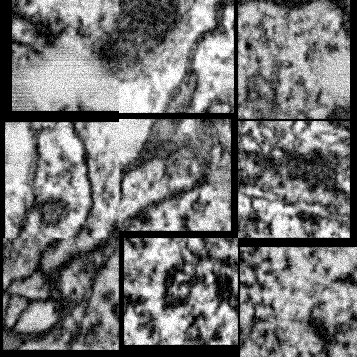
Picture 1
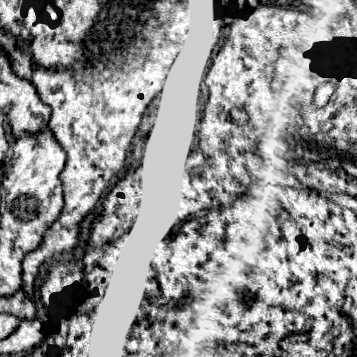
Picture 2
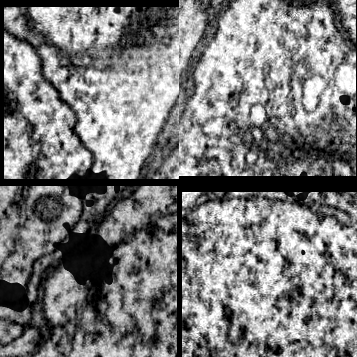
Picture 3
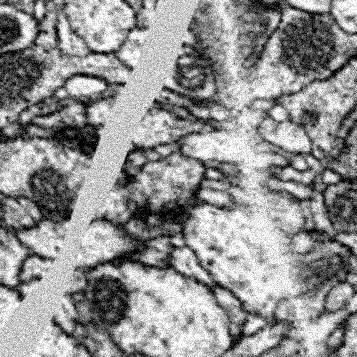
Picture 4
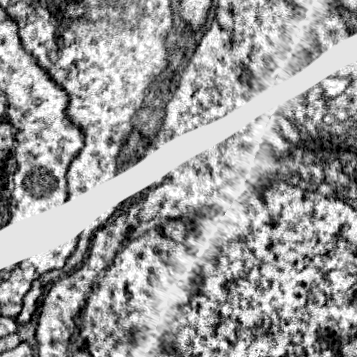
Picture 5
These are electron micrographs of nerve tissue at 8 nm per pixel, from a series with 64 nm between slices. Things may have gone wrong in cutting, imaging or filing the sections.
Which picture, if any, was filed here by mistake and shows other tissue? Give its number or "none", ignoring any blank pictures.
4

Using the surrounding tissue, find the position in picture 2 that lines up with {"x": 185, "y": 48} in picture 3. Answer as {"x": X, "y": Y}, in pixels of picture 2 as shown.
{"x": 167, "y": 55}

